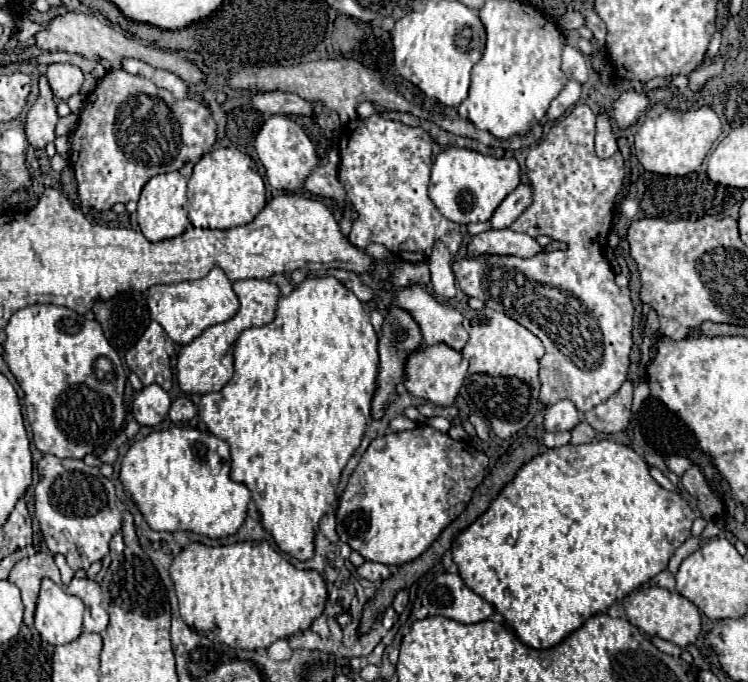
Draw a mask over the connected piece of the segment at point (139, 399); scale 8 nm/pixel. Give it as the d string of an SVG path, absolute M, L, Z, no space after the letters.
M149 385L141 393L135 395L131 413L139 425L153 427L153 425L159 425L167 417L169 405L171 405L171 399L167 391L163 391L157 385Z

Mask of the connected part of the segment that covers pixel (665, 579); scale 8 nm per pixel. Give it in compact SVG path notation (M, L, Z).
M667 569L663 570L661 573L656 575L652 579L652 581L655 585L659 587L666 588L669 591L677 592L675 589L675 585L676 585L675 576L672 573L669 573Z

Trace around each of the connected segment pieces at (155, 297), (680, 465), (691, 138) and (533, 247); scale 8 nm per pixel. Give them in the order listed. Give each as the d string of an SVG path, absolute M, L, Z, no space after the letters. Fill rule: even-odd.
M213 267L209 275L197 281L181 281L173 285L153 285L147 291L147 307L149 307L151 319L155 319L175 343L187 345L197 335L201 335L203 329L229 321L239 309L239 299L233 293L231 281L227 279L227 275L219 267Z
M673 455L673 457L667 459L667 467L669 467L675 475L681 477L681 475L691 467L691 461L685 459L685 457L677 457L677 455Z
M697 107L687 113L665 111L659 117L655 119L647 117L641 123L639 131L635 133L635 155L637 161L643 165L643 169L649 173L681 177L699 169L719 133L721 133L721 121L715 115L715 111L709 107Z
M501 229L501 231L485 231L479 235L473 235L467 243L469 255L515 255L515 257L535 257L543 247L529 237L527 233L517 233L513 229Z

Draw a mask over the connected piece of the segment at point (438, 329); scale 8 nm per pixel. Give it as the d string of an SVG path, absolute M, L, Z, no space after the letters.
M425 285L391 289L395 291L395 303L409 311L413 319L417 319L423 333L423 341L427 345L445 343L455 351L461 351L465 347L469 337L461 325L463 317L457 309L435 301Z

